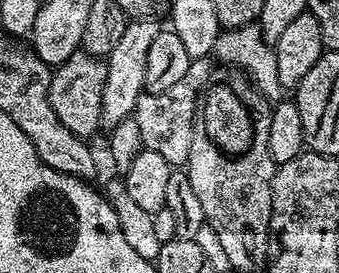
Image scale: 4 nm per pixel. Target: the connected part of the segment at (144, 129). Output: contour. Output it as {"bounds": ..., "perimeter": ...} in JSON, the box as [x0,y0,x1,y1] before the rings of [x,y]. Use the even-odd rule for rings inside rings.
{"bounds":[134,60,207,168],"perimeter":[[[193,60],[190,68],[186,68],[186,76],[182,76],[178,84],[166,88],[166,92],[143,93],[136,105],[134,117],[138,124],[138,132],[142,136],[144,149],[158,152],[174,168],[183,167],[187,163],[190,140],[194,136],[194,127],[198,122],[198,103],[206,86],[204,73],[207,70],[206,63]]]}

